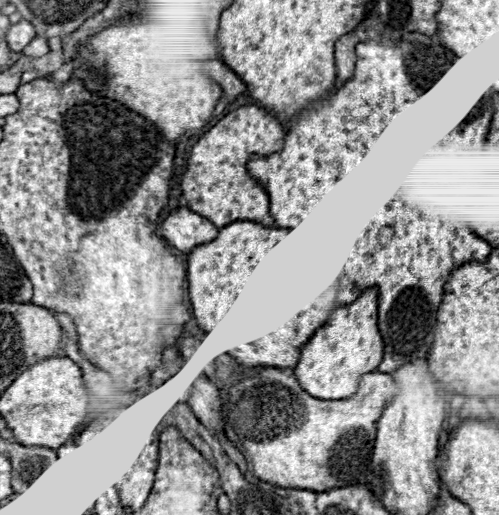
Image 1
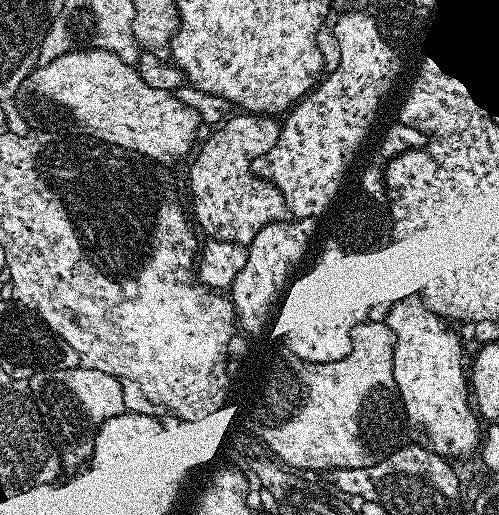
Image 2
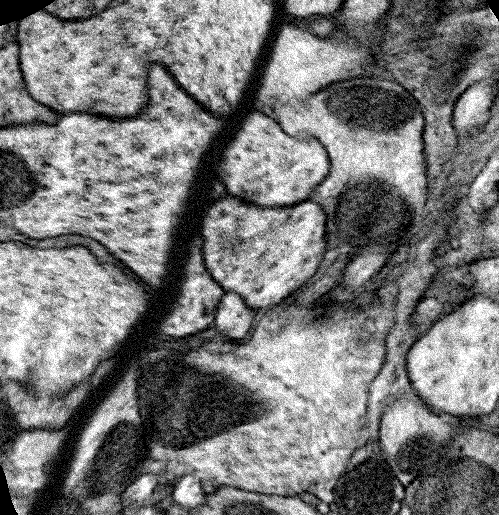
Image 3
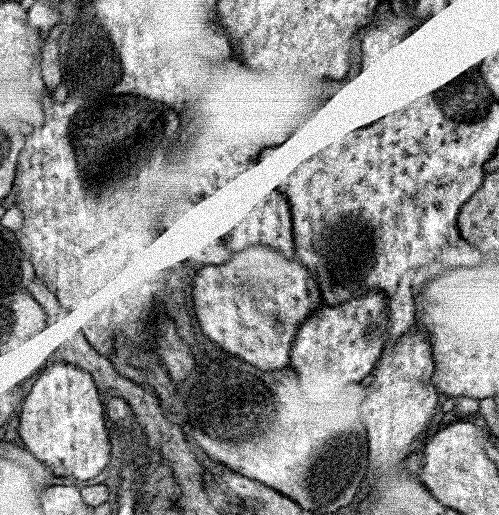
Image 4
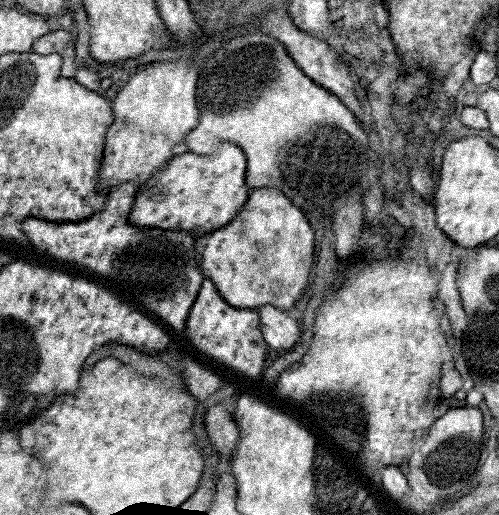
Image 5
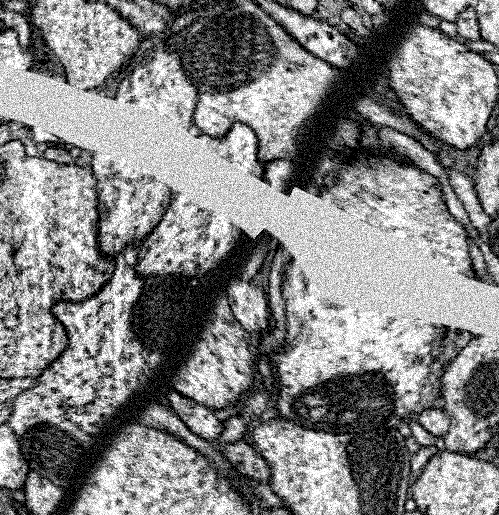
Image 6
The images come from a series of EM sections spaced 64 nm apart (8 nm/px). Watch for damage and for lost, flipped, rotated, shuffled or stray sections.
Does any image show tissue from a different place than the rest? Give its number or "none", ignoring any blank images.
none

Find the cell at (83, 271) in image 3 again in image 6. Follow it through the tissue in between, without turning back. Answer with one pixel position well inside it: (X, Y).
(152, 500)

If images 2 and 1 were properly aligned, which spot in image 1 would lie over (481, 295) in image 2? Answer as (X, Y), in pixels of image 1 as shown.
(480, 371)

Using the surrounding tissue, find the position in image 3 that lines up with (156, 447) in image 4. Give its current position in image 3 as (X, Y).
(446, 257)

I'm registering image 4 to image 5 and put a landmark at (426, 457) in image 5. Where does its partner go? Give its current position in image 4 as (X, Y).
(10, 147)

